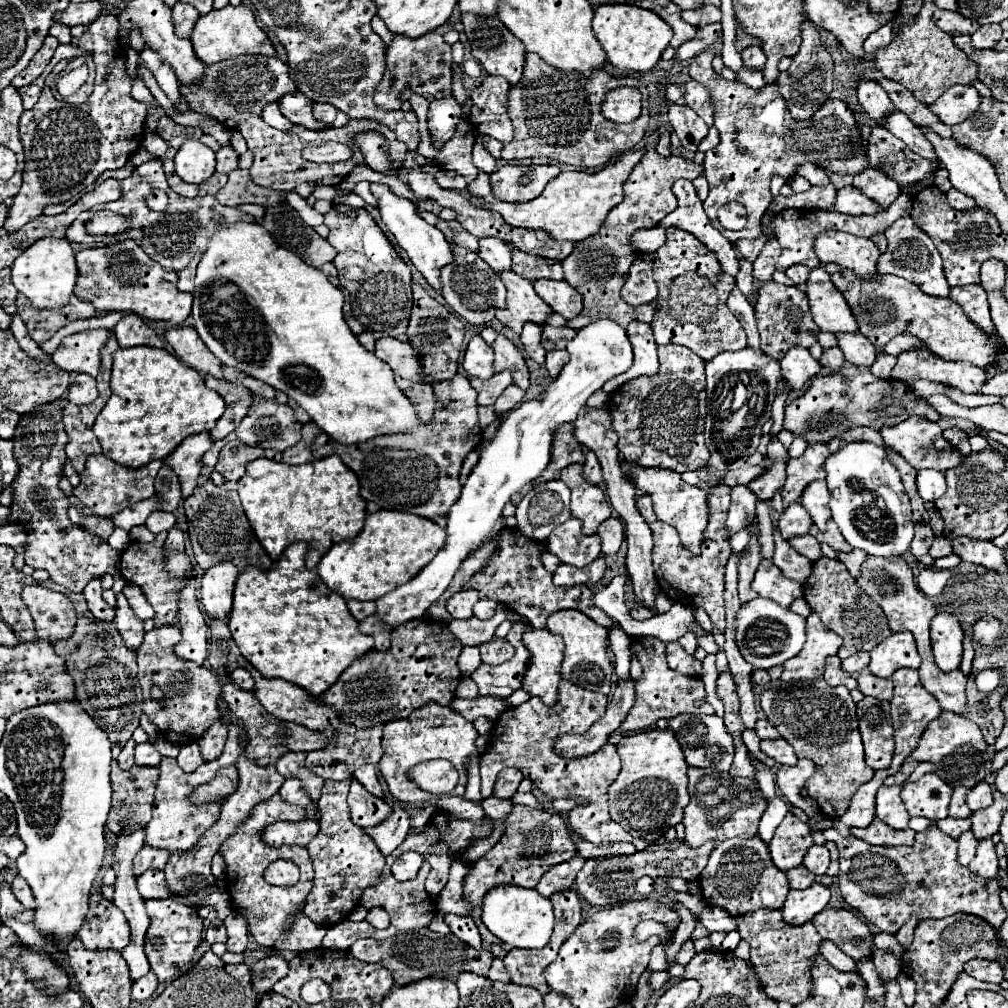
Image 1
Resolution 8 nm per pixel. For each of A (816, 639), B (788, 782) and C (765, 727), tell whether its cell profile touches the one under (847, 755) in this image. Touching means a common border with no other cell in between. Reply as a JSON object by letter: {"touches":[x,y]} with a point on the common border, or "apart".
{"A":{"touches":[801,679]},"B":{"touches":[806,792]},"C":{"touches":[774,726]}}

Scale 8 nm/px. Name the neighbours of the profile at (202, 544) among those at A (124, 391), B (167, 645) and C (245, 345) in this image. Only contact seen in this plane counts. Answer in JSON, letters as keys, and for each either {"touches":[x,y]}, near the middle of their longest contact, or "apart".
{"A":"apart","B":"apart","C":"apart"}

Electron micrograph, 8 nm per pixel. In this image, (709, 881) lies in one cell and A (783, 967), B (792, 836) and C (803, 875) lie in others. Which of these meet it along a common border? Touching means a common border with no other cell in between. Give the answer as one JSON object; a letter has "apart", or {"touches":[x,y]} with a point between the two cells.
{"A":{"touches":[758,909]},"B":{"touches":[773,860]},"C":{"touches":[787,881]}}

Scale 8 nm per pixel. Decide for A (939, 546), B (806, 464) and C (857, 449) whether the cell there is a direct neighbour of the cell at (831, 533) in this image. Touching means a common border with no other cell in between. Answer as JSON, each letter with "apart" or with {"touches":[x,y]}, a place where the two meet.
{"A":"apart","B":"apart","C":{"touches":[841,533]}}

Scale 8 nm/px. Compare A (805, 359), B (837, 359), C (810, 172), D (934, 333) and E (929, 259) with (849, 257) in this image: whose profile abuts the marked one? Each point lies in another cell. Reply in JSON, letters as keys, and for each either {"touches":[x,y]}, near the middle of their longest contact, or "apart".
{"A":"apart","B":"apart","C":"apart","D":{"touches":[852,270]},"E":{"touches":[877,263]}}

